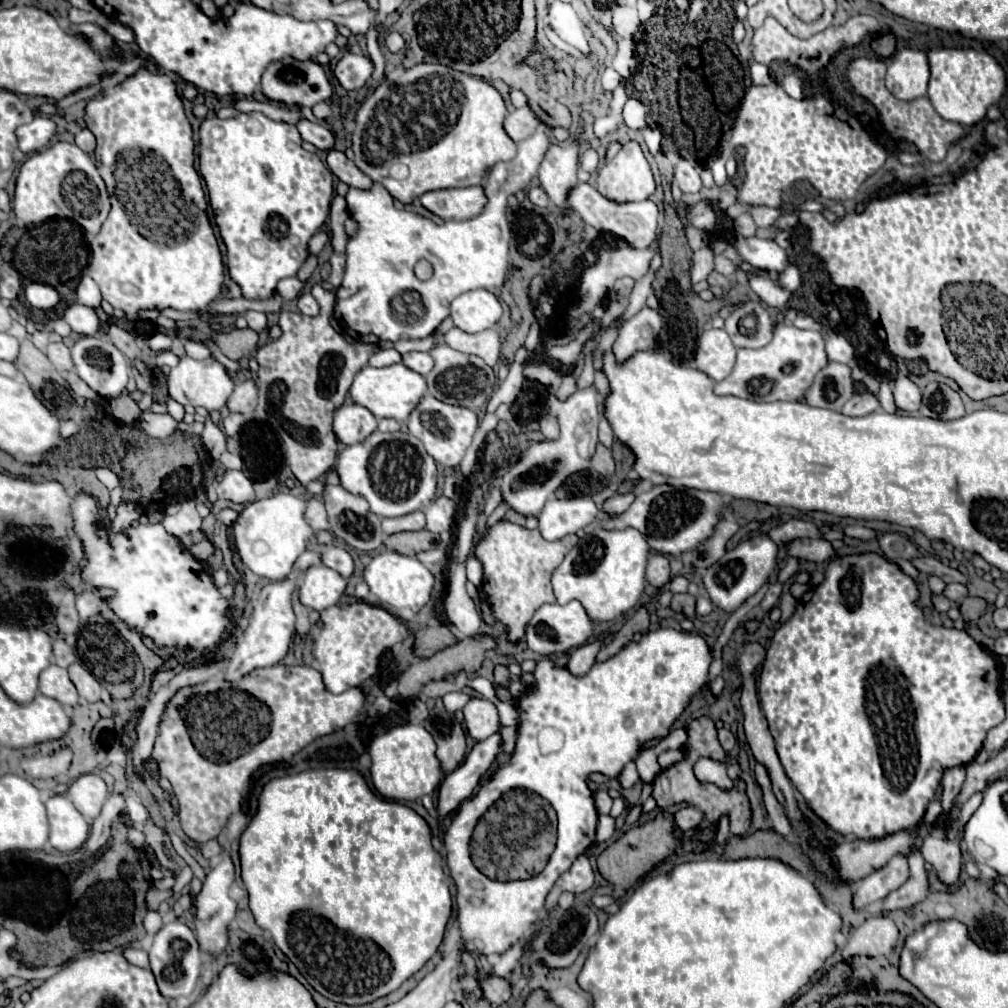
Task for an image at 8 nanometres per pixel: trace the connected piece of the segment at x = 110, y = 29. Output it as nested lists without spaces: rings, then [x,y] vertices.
[[[110,21],[106,30],[118,42],[130,44],[135,41],[131,28],[119,23],[119,21]]]

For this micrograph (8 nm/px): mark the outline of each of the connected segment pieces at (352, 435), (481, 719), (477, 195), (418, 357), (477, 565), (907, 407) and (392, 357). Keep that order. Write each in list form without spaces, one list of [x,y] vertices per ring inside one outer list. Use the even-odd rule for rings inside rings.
[[[345,403],[335,411],[333,431],[343,445],[353,445],[367,439],[377,429],[377,419],[361,405]]]
[[[471,699],[463,707],[463,715],[465,715],[467,735],[473,737],[475,741],[485,741],[501,727],[495,703],[487,699]]]
[[[463,187],[463,189],[439,189],[421,195],[421,205],[441,219],[471,219],[481,213],[485,205],[483,187]]]
[[[405,353],[403,365],[407,365],[411,371],[425,377],[433,369],[433,359],[429,353]]]
[[[472,557],[467,561],[466,576],[468,581],[473,583],[477,588],[481,589],[483,567],[476,557]]]
[[[897,377],[891,383],[891,389],[893,389],[893,395],[895,395],[895,405],[901,411],[907,411],[907,413],[917,413],[919,411],[921,391],[909,377]]]
[[[379,349],[369,357],[367,365],[381,369],[381,367],[387,367],[387,365],[393,365],[393,363],[399,363],[399,361],[401,361],[401,355],[395,349]]]

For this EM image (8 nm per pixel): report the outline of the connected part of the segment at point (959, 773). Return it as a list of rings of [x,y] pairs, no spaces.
[[[953,767],[953,769],[945,771],[943,781],[941,781],[941,787],[943,787],[941,805],[943,805],[943,809],[951,809],[951,805],[955,805],[955,797],[959,795],[963,781],[965,781],[965,767]]]

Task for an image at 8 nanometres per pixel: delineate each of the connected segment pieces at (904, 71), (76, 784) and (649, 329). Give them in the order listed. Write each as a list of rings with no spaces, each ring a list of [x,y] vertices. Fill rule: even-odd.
[[[901,49],[887,61],[887,89],[905,101],[913,101],[927,93],[929,61],[919,49]]]
[[[87,773],[75,779],[65,795],[75,805],[75,809],[83,813],[87,821],[93,821],[101,813],[101,807],[109,797],[109,791],[105,781],[97,773]]]
[[[643,307],[619,329],[619,337],[611,347],[617,361],[629,359],[635,351],[653,349],[661,327],[663,327],[661,315],[651,307]]]

